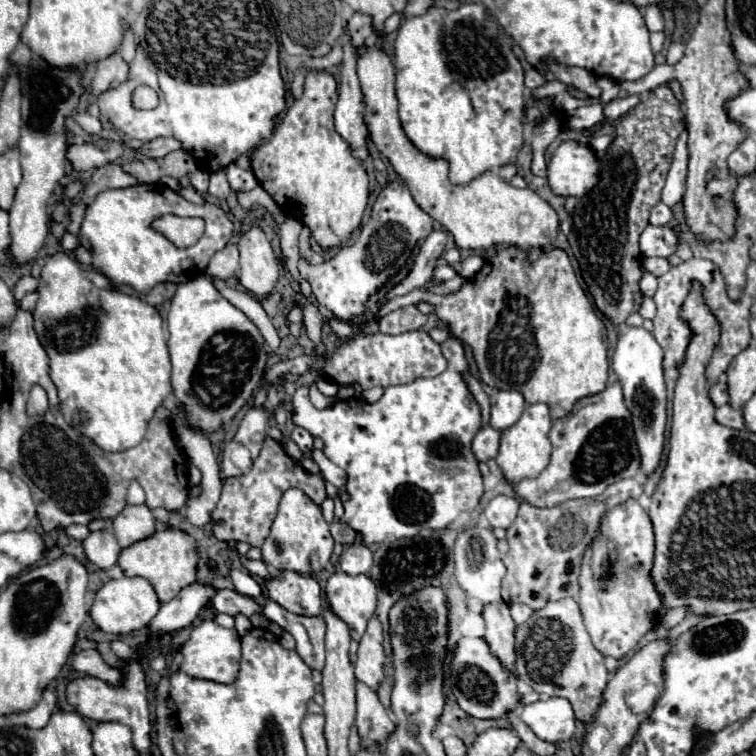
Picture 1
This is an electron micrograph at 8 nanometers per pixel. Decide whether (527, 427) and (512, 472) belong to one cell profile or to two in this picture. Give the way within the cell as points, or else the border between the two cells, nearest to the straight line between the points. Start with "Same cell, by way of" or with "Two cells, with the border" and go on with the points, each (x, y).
Same cell, by way of (523, 465)

